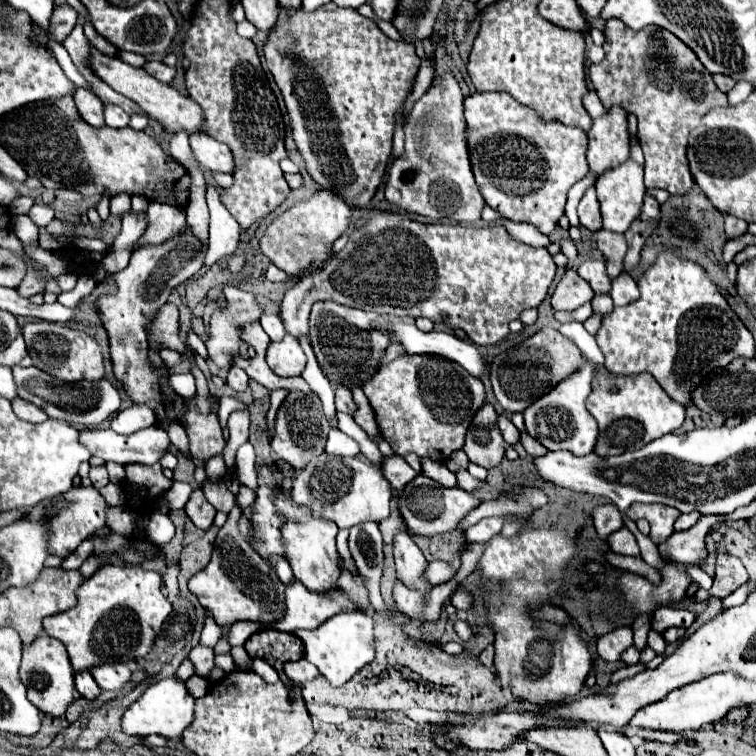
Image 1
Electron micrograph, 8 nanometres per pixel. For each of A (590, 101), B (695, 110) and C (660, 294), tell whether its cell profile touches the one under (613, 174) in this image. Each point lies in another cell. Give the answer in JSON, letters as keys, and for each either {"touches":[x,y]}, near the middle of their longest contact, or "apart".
{"A":"apart","B":{"touches":[643,178]},"C":"apart"}

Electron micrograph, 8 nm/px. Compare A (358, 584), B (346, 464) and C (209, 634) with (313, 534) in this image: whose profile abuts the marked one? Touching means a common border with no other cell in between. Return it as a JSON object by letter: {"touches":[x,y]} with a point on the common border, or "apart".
{"A":{"touches":[338,571]},"B":{"touches":[312,509]},"C":"apart"}

